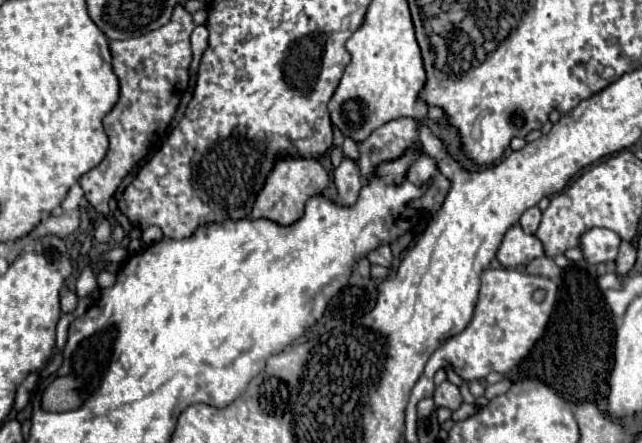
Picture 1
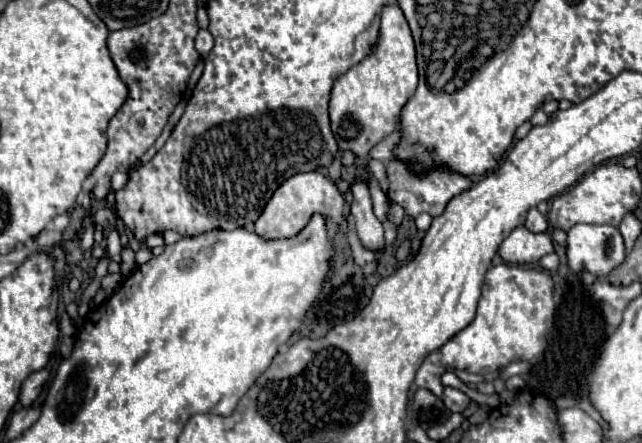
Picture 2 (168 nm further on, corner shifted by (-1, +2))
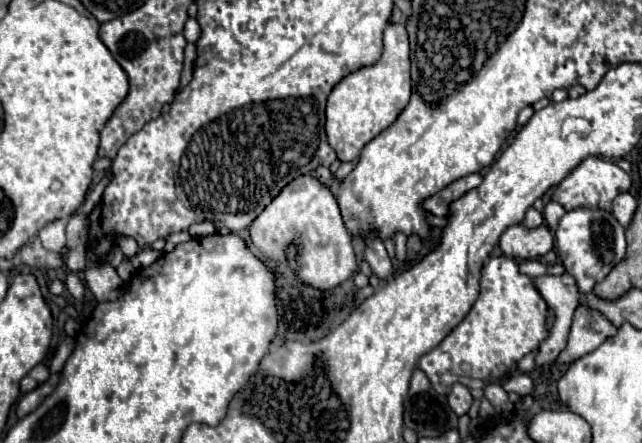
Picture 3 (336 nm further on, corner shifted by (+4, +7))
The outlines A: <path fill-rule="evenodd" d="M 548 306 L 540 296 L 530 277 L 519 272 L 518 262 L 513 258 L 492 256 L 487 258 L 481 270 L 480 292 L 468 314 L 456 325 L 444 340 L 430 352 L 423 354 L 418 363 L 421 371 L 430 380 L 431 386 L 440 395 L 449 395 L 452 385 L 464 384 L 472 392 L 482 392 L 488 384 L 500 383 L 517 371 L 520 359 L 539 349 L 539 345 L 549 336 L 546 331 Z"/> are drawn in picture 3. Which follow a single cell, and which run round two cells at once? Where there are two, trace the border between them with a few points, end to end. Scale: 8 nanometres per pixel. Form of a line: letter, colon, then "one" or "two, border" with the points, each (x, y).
A: one

